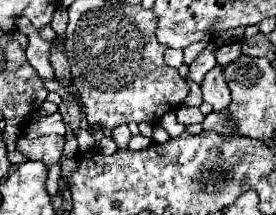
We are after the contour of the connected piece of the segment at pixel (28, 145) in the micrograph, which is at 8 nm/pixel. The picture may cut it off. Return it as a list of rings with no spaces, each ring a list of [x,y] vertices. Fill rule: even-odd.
[[[20,135],[18,143],[16,143],[16,151],[20,151],[26,159],[38,159],[48,167],[46,191],[50,195],[56,195],[56,191],[58,191],[62,147],[64,147],[62,135],[42,135],[42,137],[36,137],[36,139]]]

